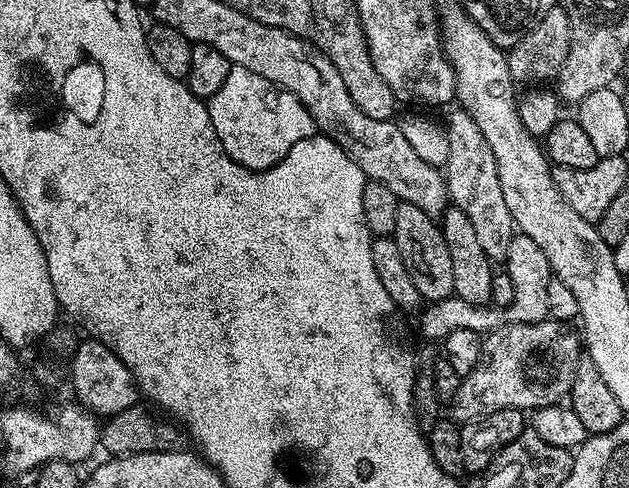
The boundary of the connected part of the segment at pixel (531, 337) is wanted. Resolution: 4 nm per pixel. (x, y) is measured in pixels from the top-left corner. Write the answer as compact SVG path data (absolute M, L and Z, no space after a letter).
M544 320L535 323L506 322L484 335L481 359L471 373L464 375L451 399L452 417L461 424L472 424L491 412L519 410L532 412L539 407L558 405L570 393L577 362L583 357L583 342L576 329L564 322Z

